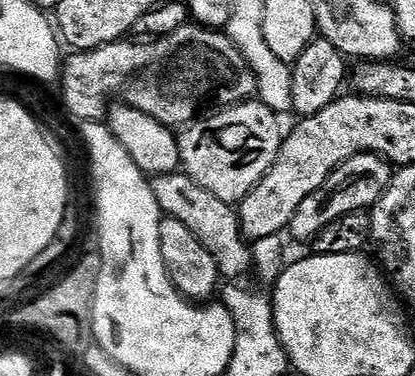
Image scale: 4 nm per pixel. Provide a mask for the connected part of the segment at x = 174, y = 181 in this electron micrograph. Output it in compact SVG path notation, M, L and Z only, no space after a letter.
M186 174L154 177L151 189L159 203L160 213L177 218L177 222L185 222L185 226L197 234L201 246L213 254L213 262L217 262L220 277L235 282L243 278L239 276L252 271L251 249L248 241L243 239L243 232L239 229L239 214L232 205L217 198L217 194L209 194L209 190L193 182L193 178Z

